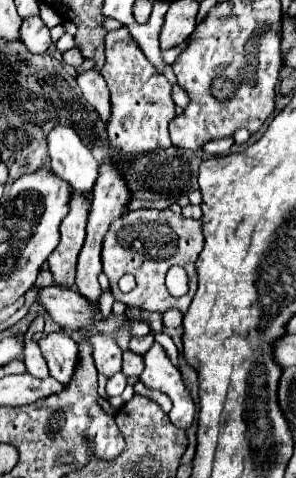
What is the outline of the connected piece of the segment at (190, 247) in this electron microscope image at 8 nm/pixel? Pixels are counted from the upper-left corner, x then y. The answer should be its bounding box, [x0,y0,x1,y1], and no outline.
[101,208,205,314]

